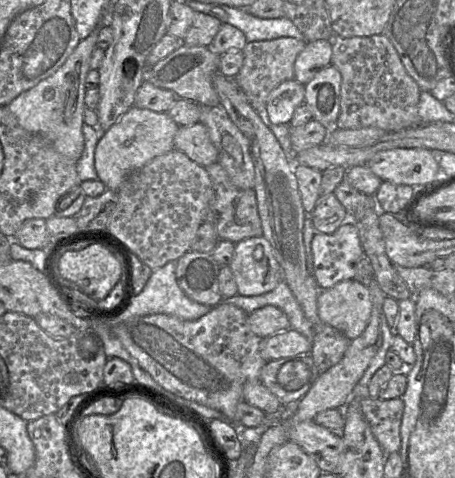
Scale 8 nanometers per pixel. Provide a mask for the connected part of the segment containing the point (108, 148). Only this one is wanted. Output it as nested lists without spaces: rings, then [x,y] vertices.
[[[132,106],[97,143],[94,165],[98,180],[103,182],[107,189],[117,191],[132,172],[139,170],[153,158],[175,149],[174,137],[179,128],[167,112]]]

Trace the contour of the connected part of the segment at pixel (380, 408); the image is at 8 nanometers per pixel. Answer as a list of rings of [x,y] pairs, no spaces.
[[[402,397],[381,400],[361,398],[361,407],[371,431],[386,455],[401,448],[400,427],[404,412]]]

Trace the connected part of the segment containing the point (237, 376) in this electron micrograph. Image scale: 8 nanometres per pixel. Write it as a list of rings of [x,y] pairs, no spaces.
[[[219,303],[197,320],[184,320],[168,314],[150,314],[132,317],[112,325],[114,336],[134,357],[140,367],[152,378],[177,396],[215,409],[233,424],[235,429],[245,429],[239,422],[237,407],[244,401],[243,386],[247,381],[260,381],[260,373],[267,363],[260,355],[262,339],[255,335],[248,324],[248,314],[237,306]]]

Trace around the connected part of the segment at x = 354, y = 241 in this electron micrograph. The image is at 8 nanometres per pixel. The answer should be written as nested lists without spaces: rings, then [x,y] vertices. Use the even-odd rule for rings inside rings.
[[[342,224],[333,233],[316,233],[311,242],[313,276],[321,290],[354,279],[356,265],[364,251],[358,229]]]

